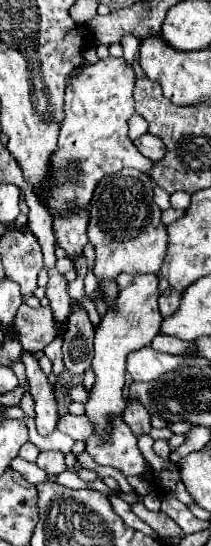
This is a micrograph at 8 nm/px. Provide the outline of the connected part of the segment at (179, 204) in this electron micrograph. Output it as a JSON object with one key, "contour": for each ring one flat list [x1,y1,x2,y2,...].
{"contour":[[174,192,170,196,170,204,176,210,186,210,190,206,190,194,188,192]]}

